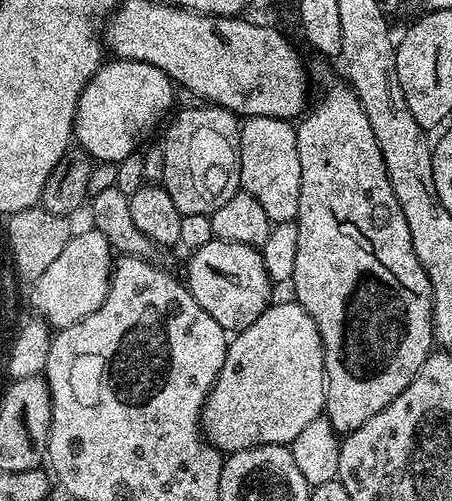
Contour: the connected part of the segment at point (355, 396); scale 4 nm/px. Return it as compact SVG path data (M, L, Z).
M340 77L329 78L325 82L326 90L322 92L317 107L306 109L303 117L296 123L297 147L299 148L299 212L296 216L297 231L299 232L299 252L295 252L295 272L291 279L293 286L292 297L315 320L315 328L319 328L321 347L325 357L325 400L323 403L324 417L328 418L338 435L344 436L355 432L375 412L383 412L411 380L423 368L434 349L433 341L433 293L431 280L419 264L419 256L415 256L415 248L411 244L411 228L407 228L407 220L403 220L403 208L399 208L399 200L395 200L395 192L391 188L391 180L387 176L387 168L383 164L383 152L379 152L379 144L375 140L375 132L371 132L371 120L367 120L367 112L363 112L363 104L359 104L357 94L348 81Z

